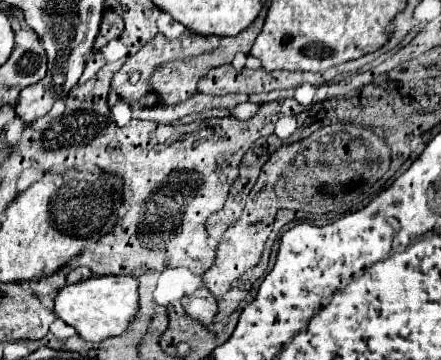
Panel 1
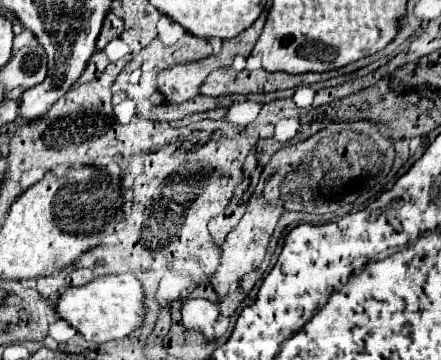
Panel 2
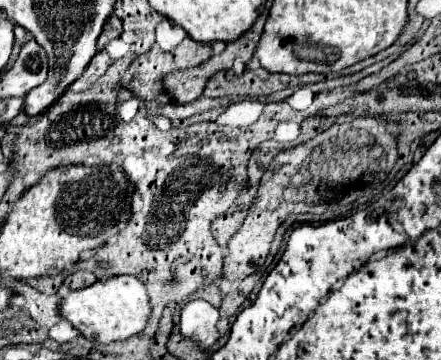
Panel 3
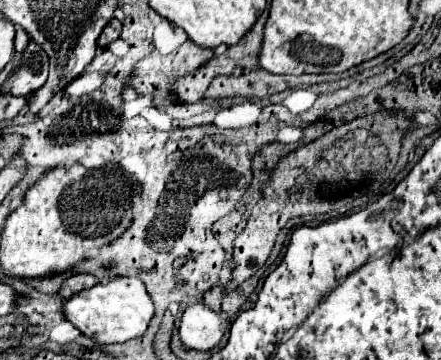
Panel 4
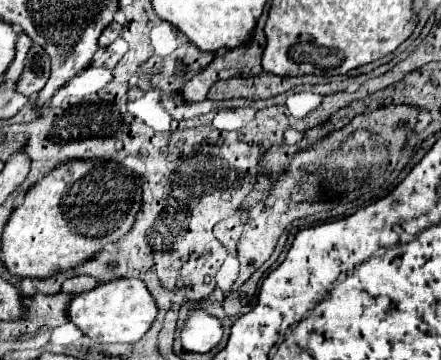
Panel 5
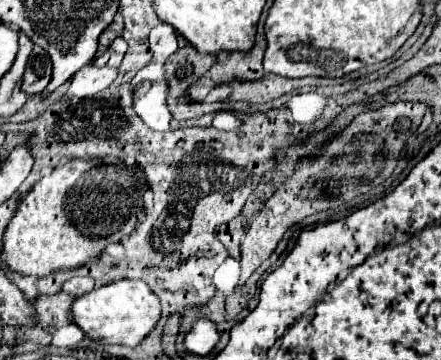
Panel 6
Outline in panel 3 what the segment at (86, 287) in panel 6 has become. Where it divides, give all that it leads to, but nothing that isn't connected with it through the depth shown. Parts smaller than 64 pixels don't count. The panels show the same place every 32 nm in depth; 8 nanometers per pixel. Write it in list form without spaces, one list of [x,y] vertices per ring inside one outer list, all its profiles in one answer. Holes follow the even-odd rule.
[[[78,270],[78,272],[72,272],[70,276],[66,276],[64,282],[70,290],[78,290],[78,288],[90,286],[94,280],[96,280],[96,276],[90,270]]]

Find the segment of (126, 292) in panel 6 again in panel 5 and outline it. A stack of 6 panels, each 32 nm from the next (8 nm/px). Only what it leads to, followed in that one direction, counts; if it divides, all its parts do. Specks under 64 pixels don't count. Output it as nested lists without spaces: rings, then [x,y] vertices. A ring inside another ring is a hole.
[[[118,278],[98,284],[88,292],[76,294],[66,308],[70,322],[74,322],[88,338],[106,344],[138,342],[152,326],[156,312],[158,308],[152,294],[148,292],[146,284],[138,278]]]

